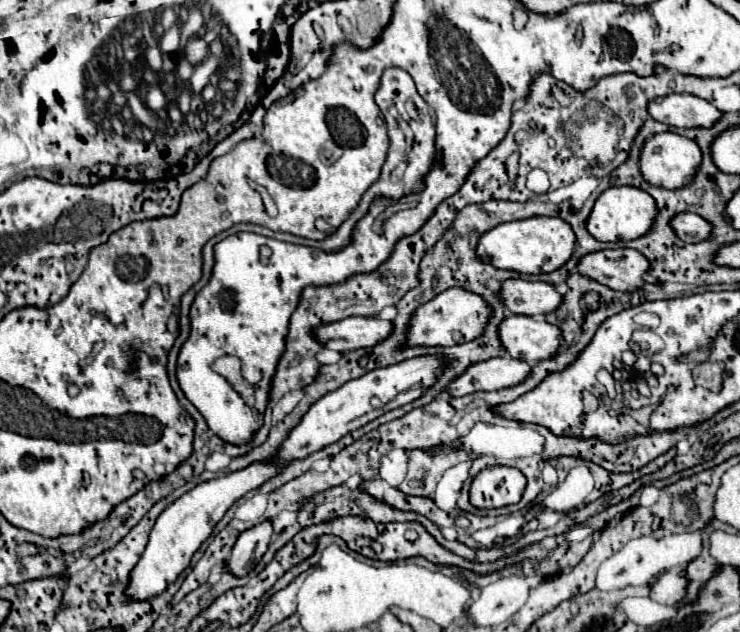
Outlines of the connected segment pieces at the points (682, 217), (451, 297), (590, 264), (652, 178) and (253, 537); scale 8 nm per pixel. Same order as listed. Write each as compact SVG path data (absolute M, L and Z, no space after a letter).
M680 213L672 219L676 235L686 243L700 243L712 235L712 223L696 213Z
M450 287L436 295L432 301L424 303L410 319L408 345L426 345L426 347L448 347L472 341L480 337L492 317L492 307L476 293L470 293L462 287Z
M608 249L596 251L578 263L578 271L610 289L636 291L644 287L644 275L650 261L636 249Z
M658 133L652 135L644 147L642 147L642 159L640 159L640 169L642 175L648 183L664 189L682 189L692 183L698 167L702 163L702 151L700 147L682 135L676 133Z
M266 521L244 531L232 547L232 555L226 563L228 571L234 577L248 575L266 553L270 535L272 535L272 523L266 523Z

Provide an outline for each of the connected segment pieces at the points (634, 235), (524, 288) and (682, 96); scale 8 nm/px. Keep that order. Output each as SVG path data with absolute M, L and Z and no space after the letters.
M610 187L594 203L594 209L588 219L588 231L598 241L632 241L644 237L658 215L656 201L650 193L638 187Z
M508 279L502 283L500 297L508 311L516 315L548 315L556 311L564 297L550 283L542 281L524 281L524 279Z
M672 93L662 103L650 103L648 111L656 121L682 129L712 127L722 117L718 107L690 93Z

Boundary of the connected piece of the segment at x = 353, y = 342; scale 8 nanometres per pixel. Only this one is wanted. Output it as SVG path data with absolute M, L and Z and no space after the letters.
M346 317L316 329L318 341L334 351L354 351L374 347L392 333L392 323L376 317Z

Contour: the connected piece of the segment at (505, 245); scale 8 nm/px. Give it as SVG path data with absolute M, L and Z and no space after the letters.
M530 217L522 221L502 223L486 231L480 237L476 253L482 259L490 259L490 263L498 269L512 269L516 273L540 275L564 267L574 253L574 245L576 245L576 235L572 227L560 217Z

